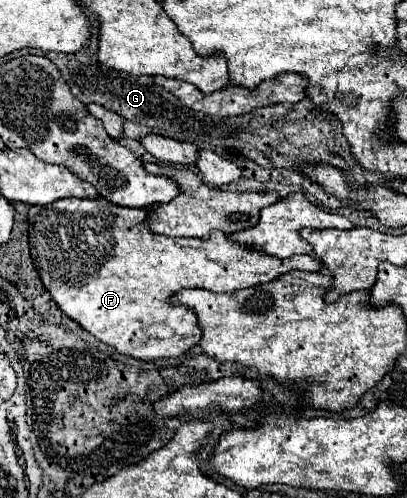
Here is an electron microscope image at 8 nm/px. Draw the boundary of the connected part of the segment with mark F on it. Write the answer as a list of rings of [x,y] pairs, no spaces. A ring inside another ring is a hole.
[[[60,199],[50,205],[32,205],[28,209],[28,239],[30,239],[30,257],[38,269],[38,275],[52,295],[54,303],[62,313],[74,319],[80,327],[92,333],[106,345],[112,345],[118,353],[152,361],[182,357],[190,347],[194,347],[202,331],[196,323],[196,315],[190,309],[172,305],[170,297],[186,287],[200,287],[208,291],[236,291],[244,287],[254,287],[268,283],[278,275],[284,275],[292,269],[300,271],[320,271],[320,261],[310,255],[298,255],[290,259],[270,257],[266,253],[244,249],[226,239],[224,233],[212,233],[208,241],[202,239],[172,239],[164,235],[152,235],[138,229],[138,223],[146,217],[144,209],[120,207],[106,199]],[[92,265],[98,265],[98,271],[92,273]]]

